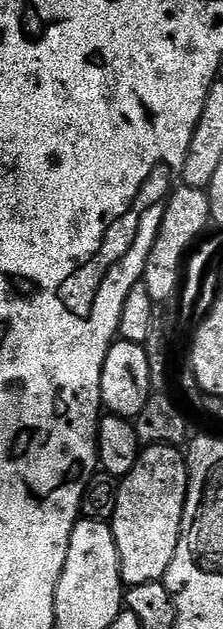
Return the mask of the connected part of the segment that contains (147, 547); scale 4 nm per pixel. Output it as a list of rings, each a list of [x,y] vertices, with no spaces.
[[[147,446],[139,454],[134,468],[128,474],[121,476],[112,526],[120,557],[120,573],[127,588],[165,580],[168,565],[172,565],[172,557],[176,557],[176,545],[180,541],[186,490],[189,484],[190,469],[187,456],[176,447]]]

